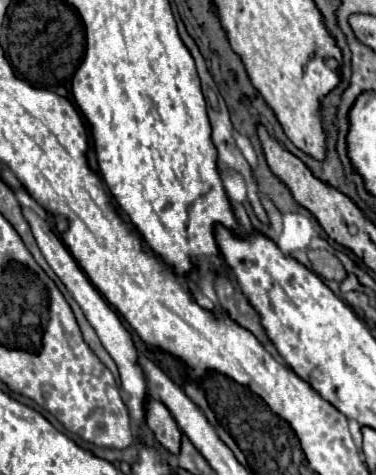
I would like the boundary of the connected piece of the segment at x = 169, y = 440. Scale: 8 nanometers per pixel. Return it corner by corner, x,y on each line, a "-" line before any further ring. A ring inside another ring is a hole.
151,398
145,402
147,408
147,426
155,434
157,442
171,454
177,454
181,450
181,430
177,428
177,422
173,420
171,412

